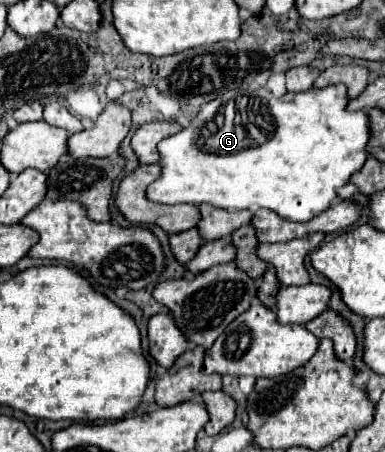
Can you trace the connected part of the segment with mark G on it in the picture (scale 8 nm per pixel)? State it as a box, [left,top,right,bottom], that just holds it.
[146,85,368,221]

